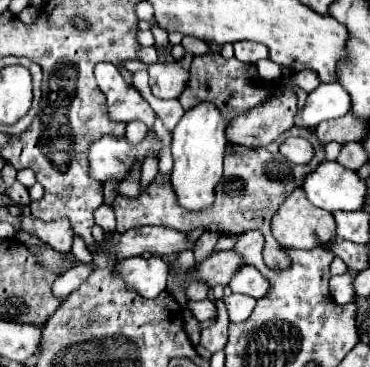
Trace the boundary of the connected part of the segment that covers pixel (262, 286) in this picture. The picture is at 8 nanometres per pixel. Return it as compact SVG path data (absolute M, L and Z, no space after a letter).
M251 265L243 267L243 271L239 271L239 275L235 275L235 279L231 279L229 287L233 293L251 295L255 299L263 299L269 293L269 281Z

